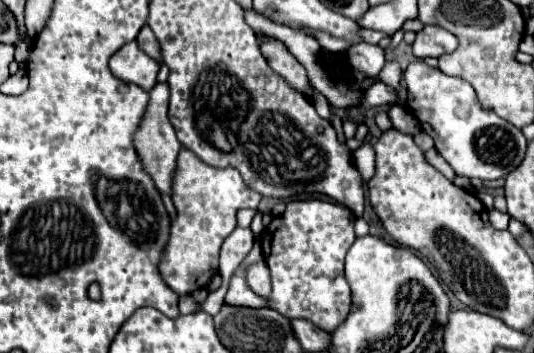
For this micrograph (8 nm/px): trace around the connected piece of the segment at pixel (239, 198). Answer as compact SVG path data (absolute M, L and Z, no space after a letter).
M181 148L173 180L173 204L177 208L177 220L171 224L171 238L159 262L161 276L167 286L179 296L207 286L207 280L217 274L219 248L237 224L237 210L257 208L259 200L261 194L251 190L235 168L207 166L191 150Z

